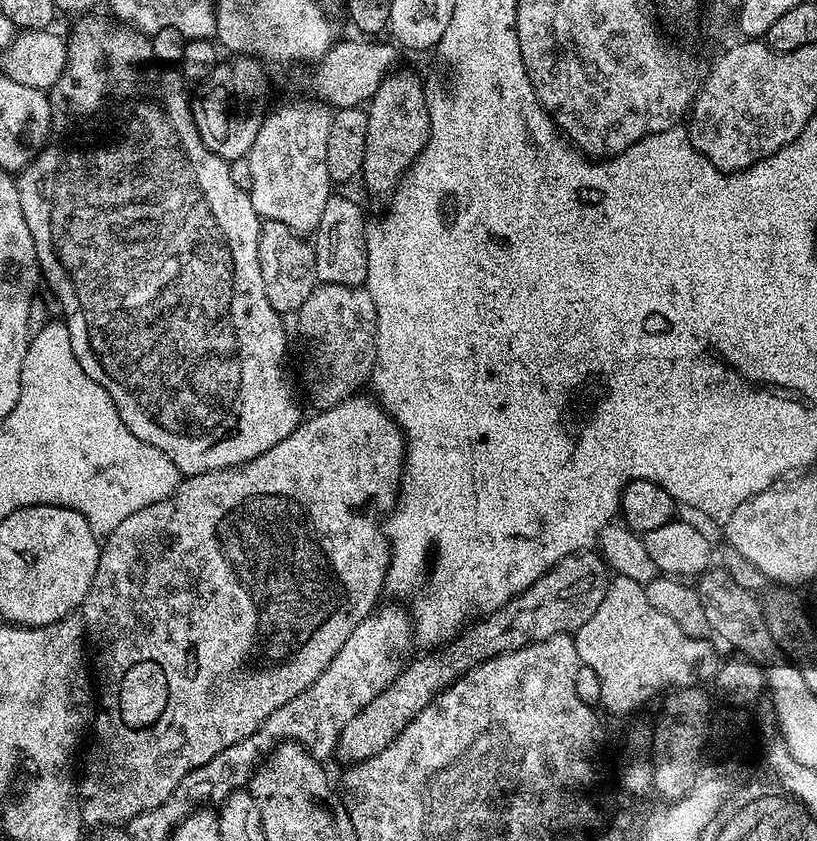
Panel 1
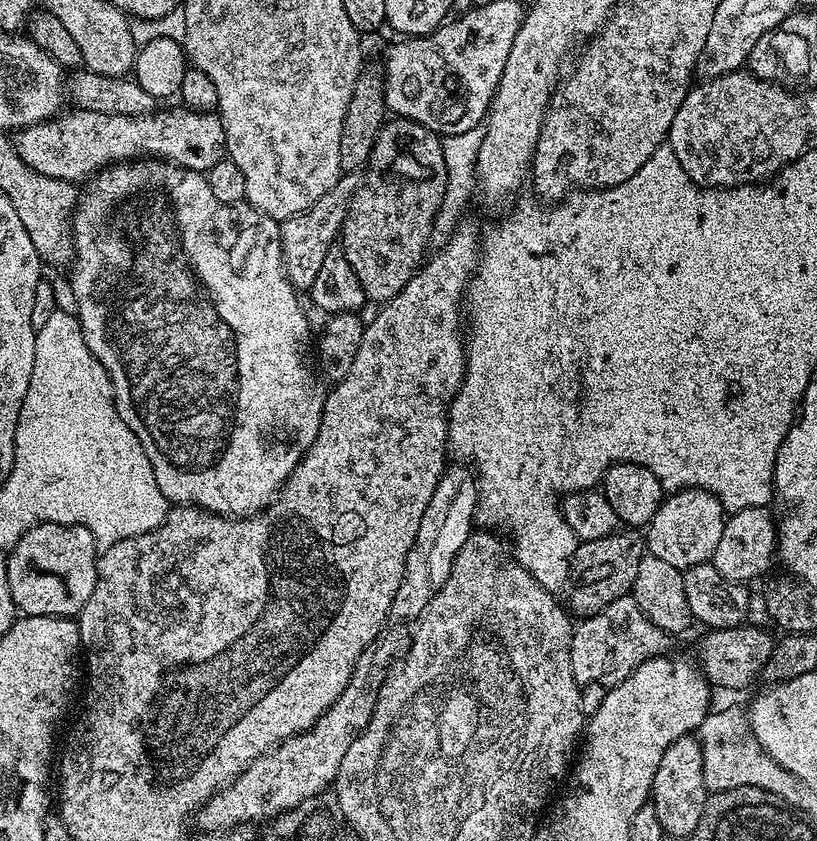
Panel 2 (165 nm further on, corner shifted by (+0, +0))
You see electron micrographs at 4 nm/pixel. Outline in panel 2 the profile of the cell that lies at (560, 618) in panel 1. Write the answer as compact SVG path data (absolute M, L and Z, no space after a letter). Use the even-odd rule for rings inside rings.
M617 530L601 540L581 543L574 552L575 563L580 563L580 581L571 585L571 611L580 618L593 616L606 610L610 602L629 595L634 586L634 578L638 578L638 562L642 562L644 555L646 540L636 530Z

